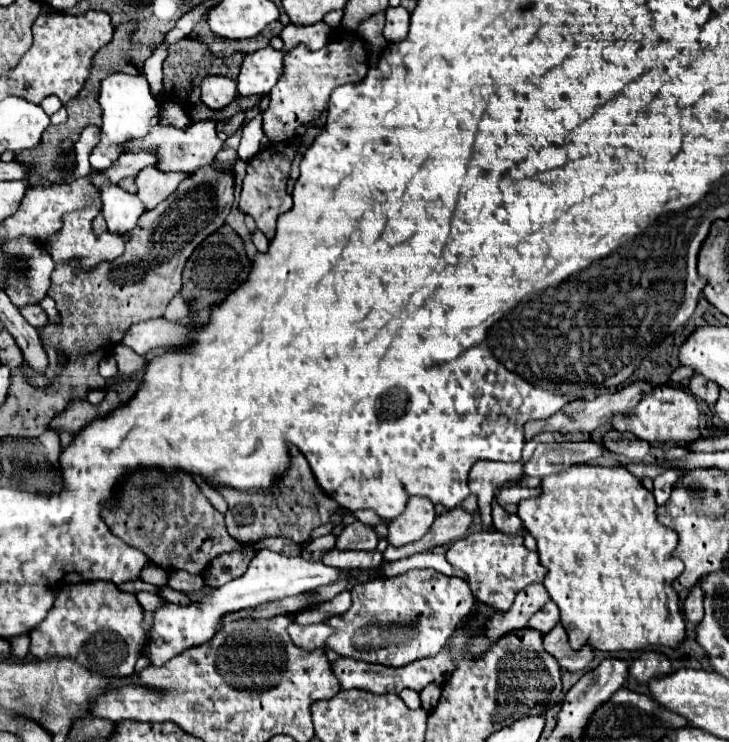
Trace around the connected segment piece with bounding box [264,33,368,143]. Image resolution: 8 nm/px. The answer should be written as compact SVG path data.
M336 35L326 47L318 49L318 51L310 51L304 45L294 47L292 51L288 51L284 55L284 73L280 77L280 81L276 83L276 87L270 91L270 105L264 111L264 135L270 139L270 143L280 143L280 141L288 141L294 137L294 131L304 125L304 123L312 123L316 121L322 111L328 107L328 99L330 93L344 85L344 83L360 83L364 79L368 71L368 49L364 45L364 41L358 35Z

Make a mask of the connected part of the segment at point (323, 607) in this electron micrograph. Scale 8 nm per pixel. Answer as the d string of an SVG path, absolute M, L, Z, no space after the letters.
M342 591L342 593L338 593L334 599L330 599L330 601L326 601L326 603L320 603L318 607L310 609L308 613L312 613L312 611L322 611L322 613L326 613L326 615L338 615L338 613L348 611L350 605L352 605L350 593L348 593L348 591Z

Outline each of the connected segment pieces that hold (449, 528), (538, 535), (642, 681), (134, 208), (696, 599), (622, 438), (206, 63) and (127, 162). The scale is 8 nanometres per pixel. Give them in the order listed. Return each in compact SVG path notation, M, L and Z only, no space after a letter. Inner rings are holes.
M462 507L446 511L440 517L436 517L428 535L424 535L424 539L418 539L416 543L408 543L404 547L388 545L388 549L384 551L384 559L396 561L396 559L402 559L402 557L408 557L414 553L426 553L426 551L434 551L436 547L450 545L456 539L464 537L470 523L472 523L472 515L468 511L464 511Z
M574 465L570 469L564 469L560 473L554 473L550 477L544 477L540 483L540 493L536 497L530 497L526 501L518 503L518 517L524 521L524 527L528 529L528 533L538 541L538 555L540 555L540 563L548 569L546 579L544 579L544 587L550 593L552 601L556 601L558 609L560 609L560 621L566 627L566 631L578 631L582 641L570 641L572 649L580 649L584 643L590 643L594 649L600 651L640 651L646 649L650 645L670 645L676 647L682 639L684 639L684 619L680 615L680 607L678 607L678 595L672 589L672 581L680 575L680 571L684 569L682 561L678 557L674 557L674 549L678 545L678 535L676 531L664 527L658 521L656 515L656 501L652 491L648 491L642 481L638 477L634 477L626 467L616 465L616 467L602 467L602 465Z
M644 651L630 665L630 673L628 673L628 679L626 679L624 687L632 689L632 691L638 691L638 693L646 693L648 691L646 683L652 677L666 675L670 671L672 671L672 663L664 653L660 653L660 651Z
M100 173L94 175L94 185L102 191L102 213L108 223L108 231L118 235L130 231L136 225L138 217L146 211L140 199L116 185L108 185Z
M692 587L692 591L688 593L688 597L684 599L682 603L682 613L684 613L684 619L688 623L700 623L700 617L704 615L704 609L702 609L702 589L700 587Z
M614 429L606 431L604 437L602 437L602 445L608 449L608 451L614 451L614 453L622 453L626 457L646 457L648 451L650 451L650 443L642 441L642 439L636 439L634 435L628 435L628 433L618 433Z
M186 37L168 47L168 57L166 57L166 67L164 67L164 89L154 99L158 101L158 105L172 101L172 103L178 103L180 107L190 109L200 101L200 81L204 75L214 73L214 75L226 75L230 79L236 79L242 61L244 61L244 53L236 53L232 57L214 57L204 43ZM180 89L186 89L186 97L180 97Z
M138 151L138 153L122 153L116 163L108 169L104 169L104 177L108 183L118 183L124 177L134 177L140 169L156 163L156 157L148 151Z

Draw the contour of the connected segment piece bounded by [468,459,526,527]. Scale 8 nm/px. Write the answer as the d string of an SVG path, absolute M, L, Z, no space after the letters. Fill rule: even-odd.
M480 461L470 471L470 493L478 497L478 513L484 527L492 525L492 499L496 491L504 487L506 481L524 473L524 461L520 463L496 463L496 461Z

